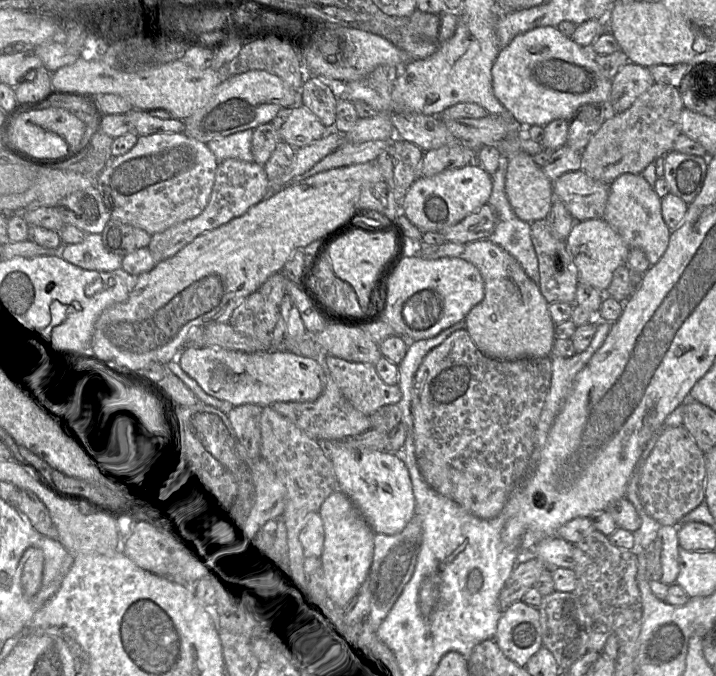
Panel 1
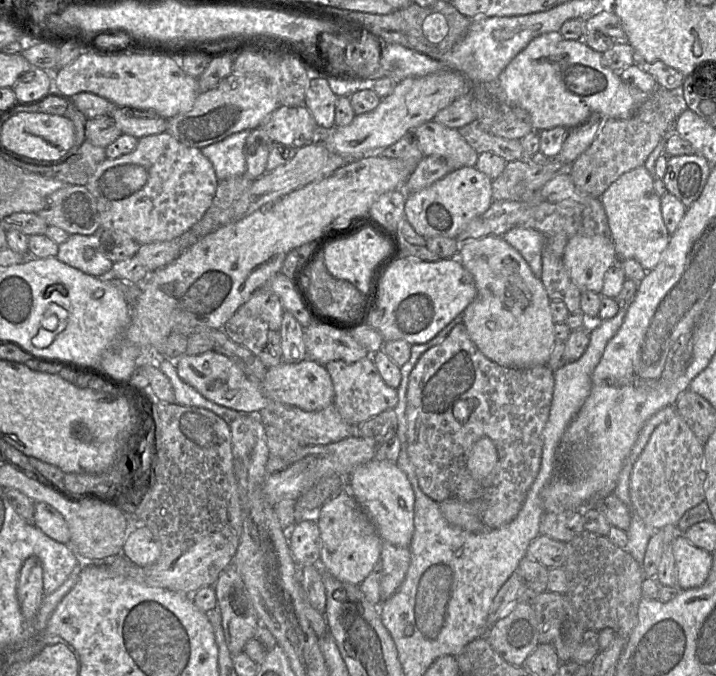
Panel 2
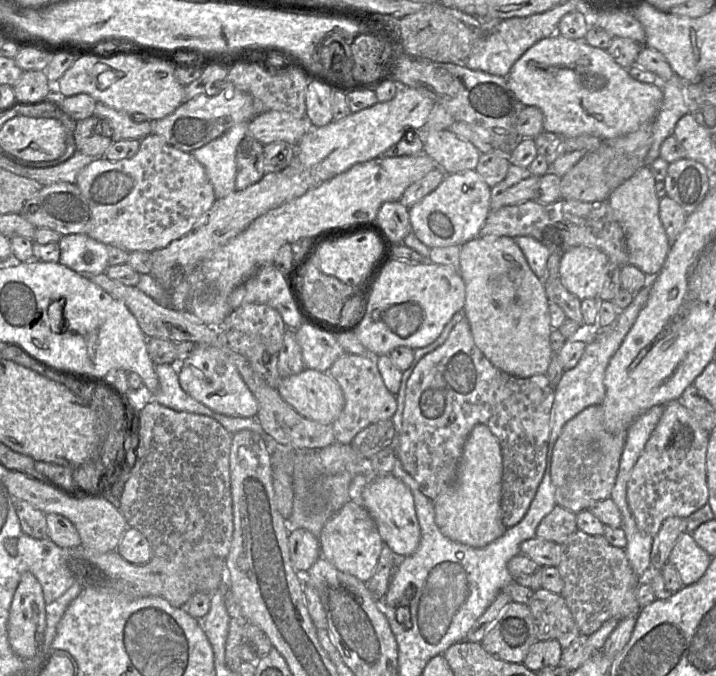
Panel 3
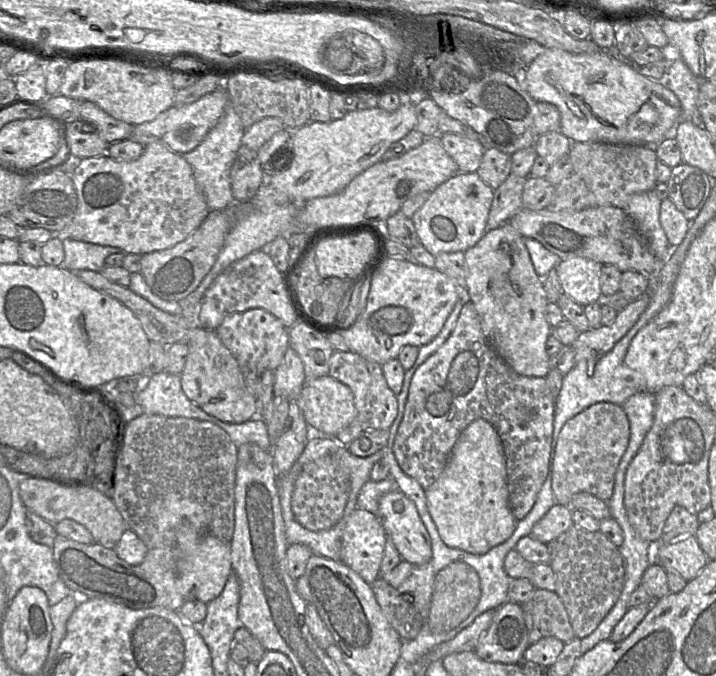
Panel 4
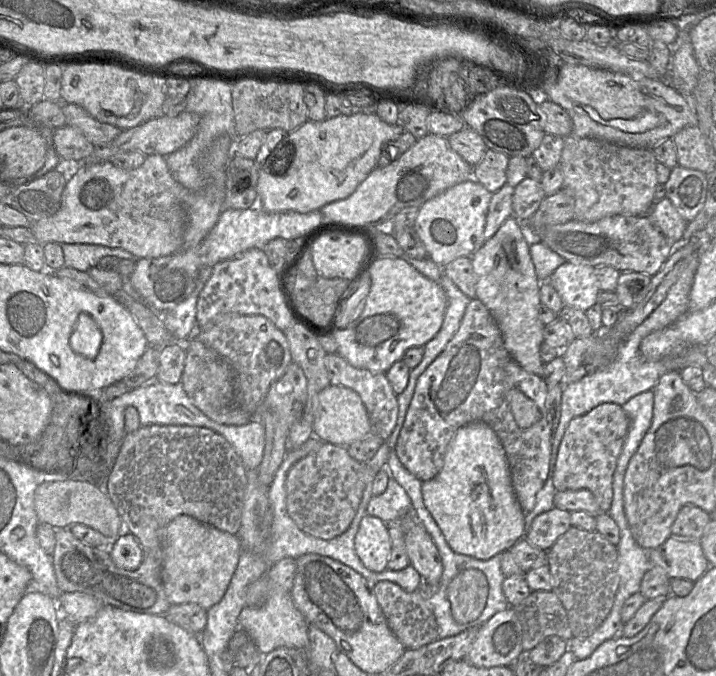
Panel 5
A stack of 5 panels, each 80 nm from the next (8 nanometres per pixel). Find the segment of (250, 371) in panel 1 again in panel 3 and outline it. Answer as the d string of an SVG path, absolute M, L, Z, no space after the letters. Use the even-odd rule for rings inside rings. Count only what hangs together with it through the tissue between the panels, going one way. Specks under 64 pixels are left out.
M198 345L178 371L182 389L211 410L227 416L251 418L257 415L258 402L242 379L237 367L220 349ZM309 368L280 378L277 390L300 415L321 424L333 424L345 404L340 385L329 373Z

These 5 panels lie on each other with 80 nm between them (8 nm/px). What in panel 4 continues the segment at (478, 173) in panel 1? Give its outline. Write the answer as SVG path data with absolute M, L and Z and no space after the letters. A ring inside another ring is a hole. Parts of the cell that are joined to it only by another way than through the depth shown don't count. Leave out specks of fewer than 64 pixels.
M476 172L457 173L432 191L412 217L420 243L434 256L442 252L465 252L487 231L494 190Z

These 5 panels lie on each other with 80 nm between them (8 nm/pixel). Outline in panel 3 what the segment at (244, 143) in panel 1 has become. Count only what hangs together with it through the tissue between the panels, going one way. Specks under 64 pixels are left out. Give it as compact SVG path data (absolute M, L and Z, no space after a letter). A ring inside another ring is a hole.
M248 122L238 123L220 137L191 152L205 168L216 199L224 198L236 190L236 152L247 136L247 129Z

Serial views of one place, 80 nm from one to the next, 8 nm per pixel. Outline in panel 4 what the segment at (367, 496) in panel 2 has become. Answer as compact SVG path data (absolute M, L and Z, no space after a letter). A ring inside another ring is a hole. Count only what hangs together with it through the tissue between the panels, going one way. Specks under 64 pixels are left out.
M399 489L379 499L378 516L402 560L414 566L427 563L432 557L430 536L416 506Z

